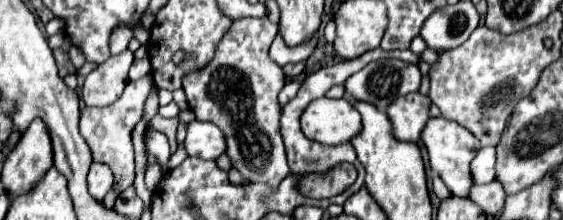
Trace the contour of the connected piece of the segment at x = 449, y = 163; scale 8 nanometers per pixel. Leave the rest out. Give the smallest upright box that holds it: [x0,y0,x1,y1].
[421,117,481,197]

